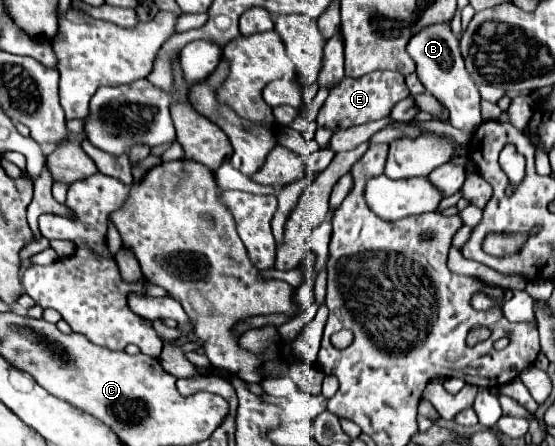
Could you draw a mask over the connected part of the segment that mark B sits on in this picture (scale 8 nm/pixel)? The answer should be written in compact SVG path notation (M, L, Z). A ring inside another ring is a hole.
M435 23L435 25L427 25L425 29L421 29L417 35L413 35L407 43L407 53L411 55L411 59L415 61L415 73L421 79L421 83L425 85L425 89L437 99L441 101L449 113L451 119L449 123L465 133L473 133L477 129L477 125L481 125L481 113L479 113L479 91L473 83L473 79L469 77L465 65L463 65L463 57L459 51L459 41L453 35L449 23Z

